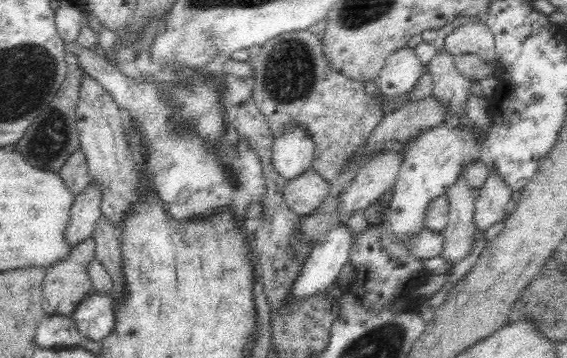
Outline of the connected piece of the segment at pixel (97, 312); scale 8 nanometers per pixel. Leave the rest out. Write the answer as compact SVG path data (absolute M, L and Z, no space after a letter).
M91 289L81 299L72 317L82 336L100 342L111 332L115 322L112 295Z

